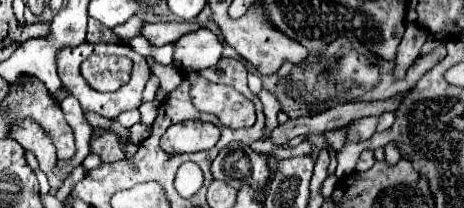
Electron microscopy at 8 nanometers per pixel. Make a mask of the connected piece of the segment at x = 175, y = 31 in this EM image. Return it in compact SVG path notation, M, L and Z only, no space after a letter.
M160 22L160 24L146 24L141 35L146 36L154 46L162 46L168 42L176 42L182 34L190 34L190 30L200 30L204 24L198 22Z

